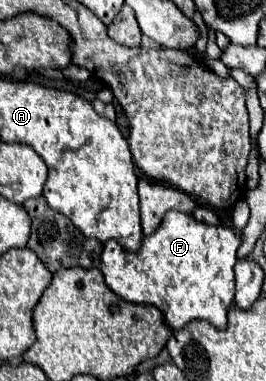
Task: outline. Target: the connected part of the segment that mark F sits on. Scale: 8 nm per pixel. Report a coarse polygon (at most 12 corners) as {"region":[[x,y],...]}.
{"region":[[169,210],[137,252],[107,240],[99,270],[171,330],[227,326],[229,226]]}

